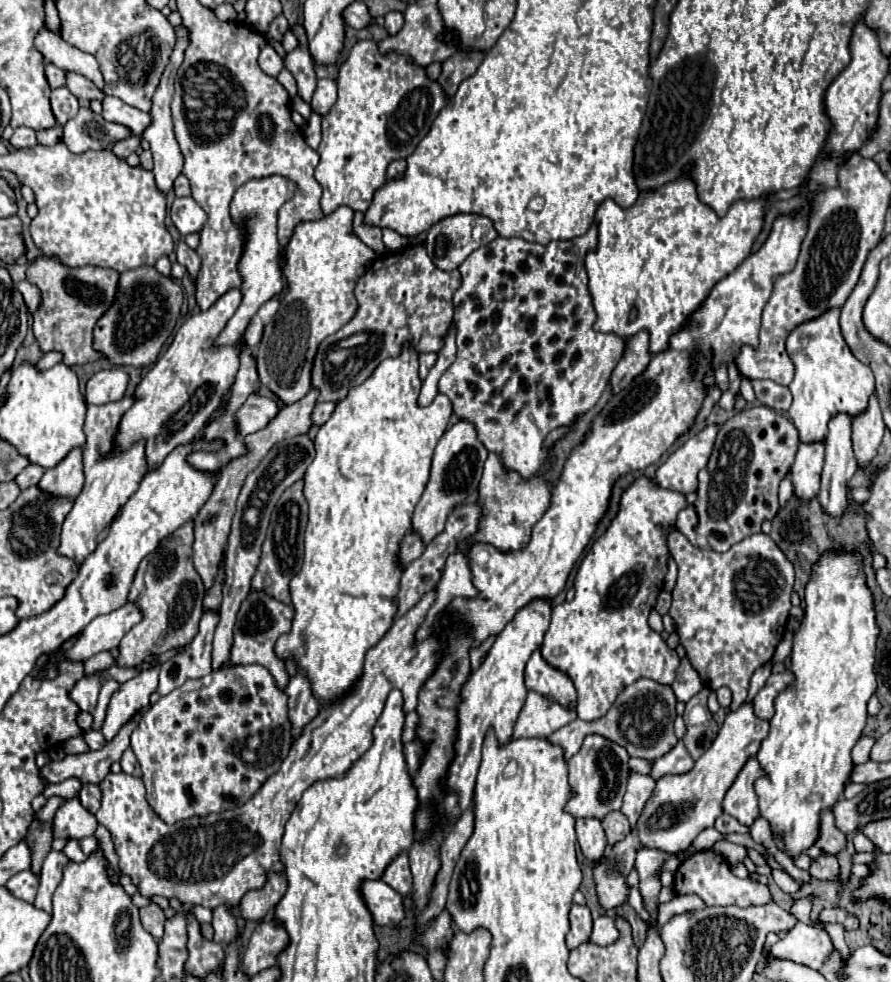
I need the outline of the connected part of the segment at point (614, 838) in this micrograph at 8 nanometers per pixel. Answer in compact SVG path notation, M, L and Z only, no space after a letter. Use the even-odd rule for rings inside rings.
M611 812L611 814L607 814L603 820L601 820L601 824L603 824L603 830L605 830L605 836L607 836L607 842L613 846L615 842L619 842L619 840L623 840L627 834L629 834L629 822L627 822L627 818L621 814L621 812Z

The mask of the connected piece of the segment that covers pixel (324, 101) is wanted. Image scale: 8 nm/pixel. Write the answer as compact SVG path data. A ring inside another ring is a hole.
M327 78L319 80L313 100L311 100L311 110L323 116L323 114L327 114L327 110L331 110L331 106L335 104L335 98L337 98L335 80L327 80Z

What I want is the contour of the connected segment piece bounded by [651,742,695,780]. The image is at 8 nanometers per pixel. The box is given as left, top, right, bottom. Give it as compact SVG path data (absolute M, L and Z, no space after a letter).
M677 742L675 748L671 748L663 758L659 758L653 764L651 770L651 778L659 780L665 774L685 774L693 768L693 758L687 754L687 748L683 746L683 742Z

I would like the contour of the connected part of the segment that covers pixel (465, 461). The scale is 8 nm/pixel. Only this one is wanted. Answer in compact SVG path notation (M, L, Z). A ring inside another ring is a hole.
M459 420L455 426L451 426L441 436L441 440L435 448L435 454L433 454L431 478L415 508L415 514L413 514L413 530L421 534L425 544L429 544L439 532L443 532L445 520L457 504L473 502L477 498L477 486L479 486L481 474L483 474L485 460L487 460L487 450L477 440L477 434L475 434L475 428L471 422Z

